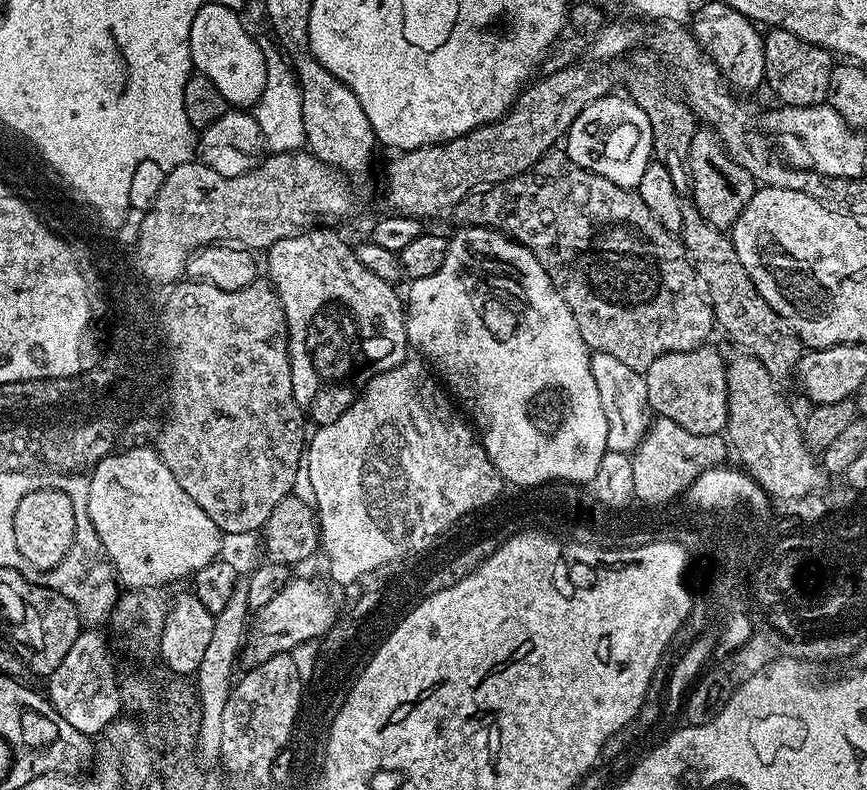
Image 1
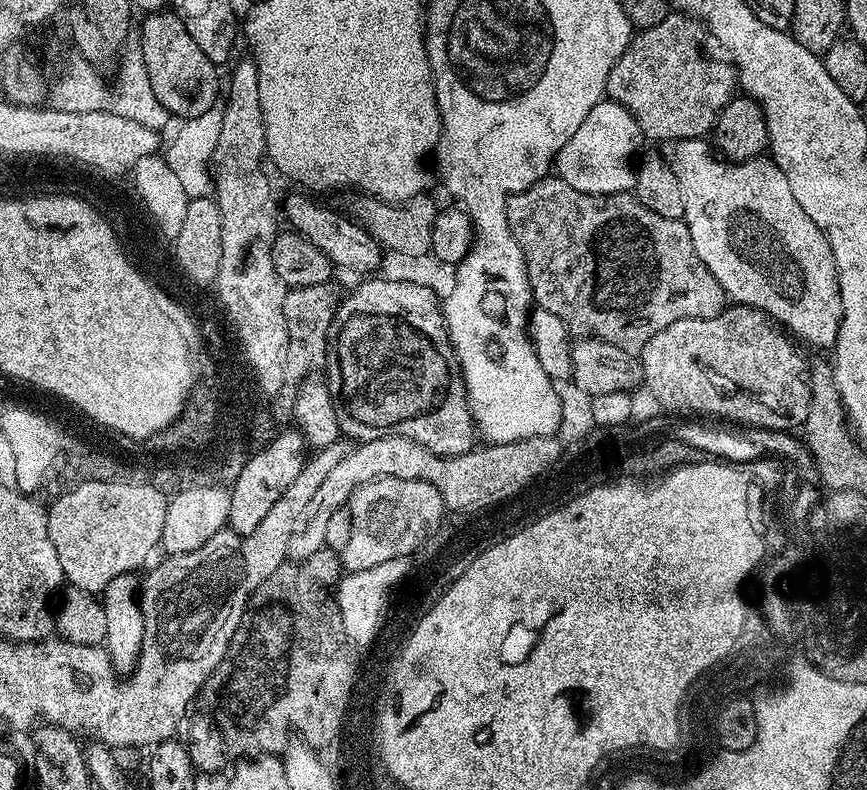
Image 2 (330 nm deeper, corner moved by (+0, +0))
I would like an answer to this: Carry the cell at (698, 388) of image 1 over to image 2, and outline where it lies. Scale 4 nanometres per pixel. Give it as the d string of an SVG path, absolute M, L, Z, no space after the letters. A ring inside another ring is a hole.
M736 304L725 307L720 316L686 318L666 326L666 330L658 330L639 352L638 359L643 383L649 383L660 400L672 408L697 408L705 416L735 416L758 423L761 428L787 431L803 426L812 409L809 361L791 342L789 333L777 327L762 310Z

